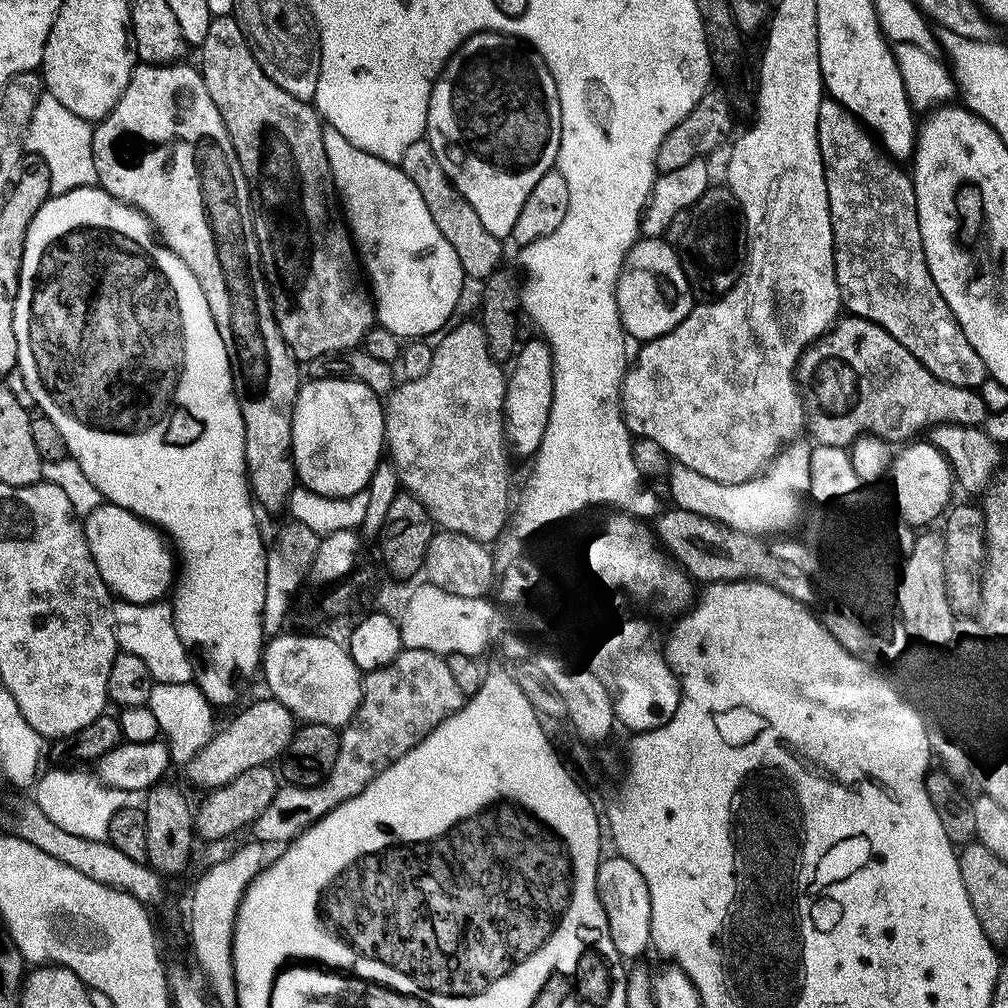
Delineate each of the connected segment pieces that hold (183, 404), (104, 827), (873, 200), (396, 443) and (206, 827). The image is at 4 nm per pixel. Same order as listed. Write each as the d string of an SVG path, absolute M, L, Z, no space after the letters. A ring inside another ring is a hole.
M72 186L67 190L61 191L59 194L49 195L45 204L34 214L34 222L30 222L30 230L26 230L24 249L22 250L22 258L20 259L20 285L16 291L16 301L14 302L12 310L12 321L14 322L14 338L16 339L16 368L18 369L18 373L20 372L21 378L24 379L24 388L32 395L33 402L40 407L37 409L43 415L48 416L50 422L54 422L54 426L58 426L58 430L62 433L62 438L66 438L69 457L76 460L78 466L82 466L82 474L86 474L86 478L90 478L90 482L94 482L94 486L107 503L117 504L126 510L130 510L136 516L142 517L149 524L159 529L174 545L174 552L178 557L179 568L178 575L174 580L174 595L170 600L172 606L172 621L178 630L178 638L182 638L182 646L185 647L188 655L192 658L194 681L213 706L234 703L240 696L240 684L246 683L255 670L257 673L257 670L261 667L261 655L266 643L266 633L263 628L263 603L266 602L267 551L266 540L264 542L263 538L260 537L260 528L256 525L257 509L254 507L254 497L250 491L248 463L246 462L246 454L244 453L248 447L246 446L246 438L244 437L242 414L236 401L236 387L232 385L232 367L230 366L230 358L226 354L226 342L222 342L222 334L218 334L218 326L214 326L214 318L210 314L210 306L206 306L206 294L202 294L202 286L198 286L198 278L194 278L190 266L186 266L186 262L182 262L182 258L178 258L178 254L171 252L158 239L152 223L139 210L130 204L123 204L122 201L114 199L109 192L104 191L99 186Z
M60 766L57 772L48 772L36 784L34 802L50 818L50 822L78 834L82 838L103 840L108 835L110 820L116 811L126 804L125 793L118 788L104 784L91 771L67 772L67 767Z
M821 100L816 137L824 163L836 285L840 287L843 307L848 308L851 315L869 319L886 330L887 334L892 334L938 379L951 384L980 386L983 380L989 379L988 371L984 369L982 358L978 358L978 350L974 350L974 346L966 342L966 334L962 334L962 326L958 326L950 306L946 306L946 298L942 298L938 286L934 286L934 278L926 262L926 250L922 246L922 230L918 222L916 191L911 175L905 169L904 172L900 169L903 167L882 150L873 133L837 100Z
M472 321L451 328L439 337L440 345L435 345L427 376L414 382L417 396L412 400L413 385L404 382L393 387L387 397L384 410L386 450L390 462L396 467L403 491L409 492L418 498L418 502L422 502L422 506L426 506L433 525L446 532L466 534L466 538L474 538L478 543L488 546L500 539L510 520L510 449L504 439L503 413L506 372L493 360L484 337L484 328L479 322Z
M267 764L254 766L251 770L238 774L238 778L211 789L205 795L208 797L200 805L198 803L195 805L195 835L199 839L201 836L201 841L207 842L210 840L227 840L234 836L234 832L240 832L243 828L245 831L256 820L258 814L262 814L262 810L266 810L266 806L274 800L274 794L282 786L278 779L277 769L276 772L274 769L275 767Z

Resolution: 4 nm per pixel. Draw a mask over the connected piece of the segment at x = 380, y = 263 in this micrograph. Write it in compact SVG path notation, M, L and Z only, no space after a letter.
M325 126L322 130L322 146L326 146L326 162L330 162L338 200L363 271L370 281L379 327L405 338L428 338L431 332L439 333L449 323L447 320L460 300L466 277L458 262L458 254L454 254L454 246L450 246L450 242L442 238L442 230L434 226L434 218L430 218L430 210L426 210L426 202L422 202L414 182L410 182L393 161L383 160L354 146L350 138L342 138L342 134L333 128Z

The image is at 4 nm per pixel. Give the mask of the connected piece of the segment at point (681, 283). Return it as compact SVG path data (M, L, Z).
M640 238L626 254L620 277L616 279L616 305L620 315L620 327L631 339L647 342L674 330L687 318L694 307L694 293L688 286L688 279L680 265L680 254L664 238Z

